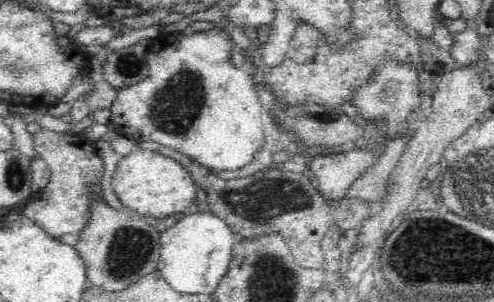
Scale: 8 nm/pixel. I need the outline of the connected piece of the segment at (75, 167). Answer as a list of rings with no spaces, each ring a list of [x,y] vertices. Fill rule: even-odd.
[[[45,128],[32,135],[36,153],[50,169],[47,185],[20,207],[28,218],[39,222],[45,231],[56,238],[67,233],[76,234],[87,229],[91,221],[91,205],[95,199],[103,201],[101,181],[105,173],[105,163],[96,149],[95,141],[85,135],[63,133]]]

